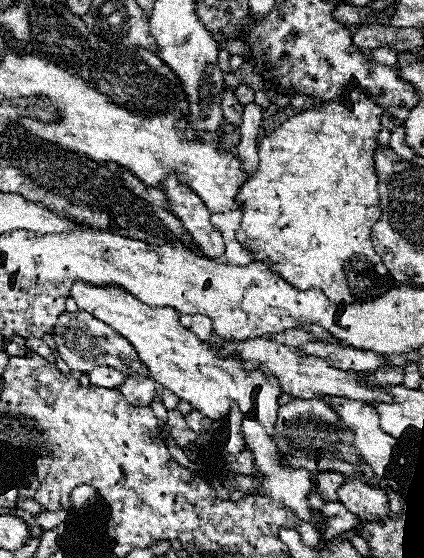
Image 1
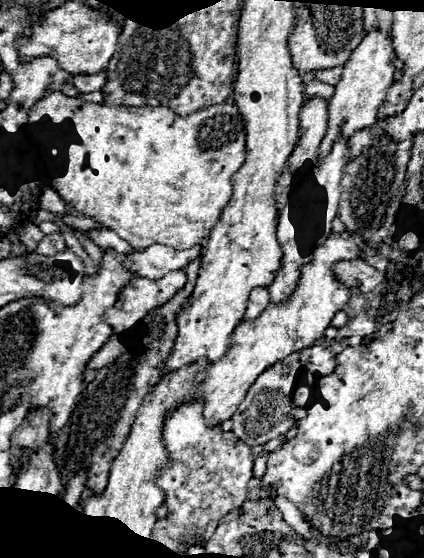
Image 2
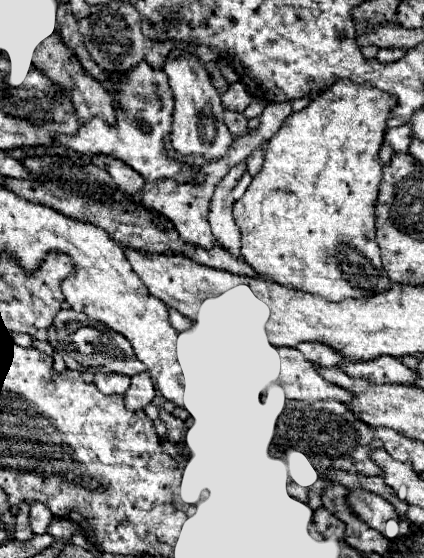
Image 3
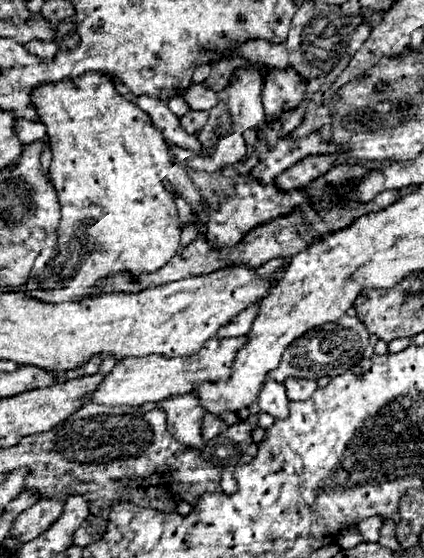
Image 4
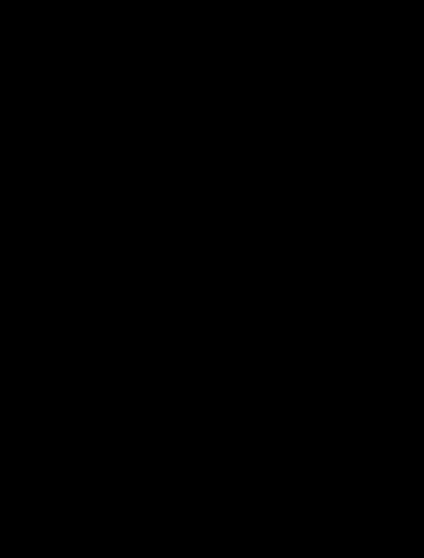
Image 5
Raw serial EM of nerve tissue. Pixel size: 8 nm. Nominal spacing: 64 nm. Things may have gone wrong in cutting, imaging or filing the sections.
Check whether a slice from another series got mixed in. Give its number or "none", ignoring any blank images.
none

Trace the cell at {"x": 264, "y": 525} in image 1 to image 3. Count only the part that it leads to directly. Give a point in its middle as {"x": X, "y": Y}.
{"x": 44, "y": 436}

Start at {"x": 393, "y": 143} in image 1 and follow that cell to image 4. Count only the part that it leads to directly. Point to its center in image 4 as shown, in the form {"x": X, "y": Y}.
{"x": 28, "y": 132}

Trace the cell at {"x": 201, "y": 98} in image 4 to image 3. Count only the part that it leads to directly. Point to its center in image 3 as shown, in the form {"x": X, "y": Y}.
{"x": 237, "y": 98}

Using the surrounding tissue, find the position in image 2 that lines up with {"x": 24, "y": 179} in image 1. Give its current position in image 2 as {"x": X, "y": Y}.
{"x": 97, "y": 458}

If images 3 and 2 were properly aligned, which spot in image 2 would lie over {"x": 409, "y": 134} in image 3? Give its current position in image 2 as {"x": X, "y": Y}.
{"x": 83, "y": 71}

